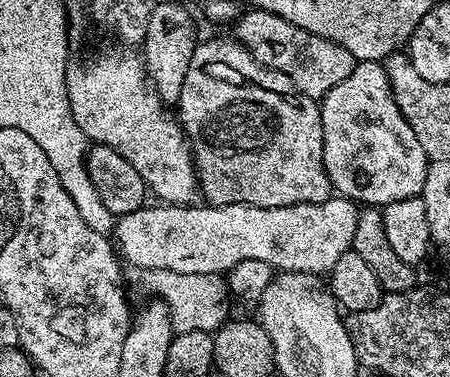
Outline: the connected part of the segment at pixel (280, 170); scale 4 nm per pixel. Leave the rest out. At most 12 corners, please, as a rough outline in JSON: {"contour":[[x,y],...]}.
{"contour":[[201,41],[175,115],[200,198],[327,201],[318,100]]}

